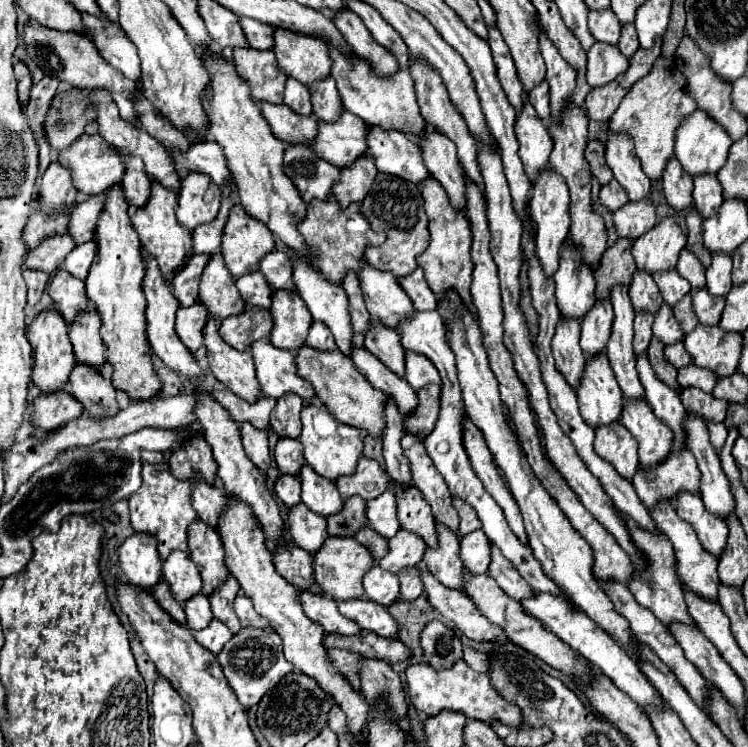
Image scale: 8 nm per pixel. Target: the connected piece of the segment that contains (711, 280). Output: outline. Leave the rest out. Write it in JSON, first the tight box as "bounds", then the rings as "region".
{"bounds":[706,256,732,296],"region":[[[716,256],[716,258],[712,258],[712,264],[706,270],[708,292],[712,296],[726,296],[732,290],[730,270],[732,270],[732,264],[730,264],[728,256]]]}

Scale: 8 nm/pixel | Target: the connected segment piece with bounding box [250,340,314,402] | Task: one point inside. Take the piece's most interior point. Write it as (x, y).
(275, 370)

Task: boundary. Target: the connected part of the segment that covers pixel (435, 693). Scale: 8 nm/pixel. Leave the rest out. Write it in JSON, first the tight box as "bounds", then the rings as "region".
{"bounds":[406,660,522,726],"region":[[[456,660],[452,668],[442,670],[442,672],[436,672],[434,668],[430,668],[430,664],[410,664],[406,668],[406,686],[408,686],[406,694],[412,702],[412,706],[426,716],[434,716],[442,708],[448,708],[448,710],[466,714],[466,718],[470,718],[470,720],[490,722],[496,718],[508,726],[522,724],[522,720],[520,720],[522,714],[518,712],[518,708],[512,702],[506,702],[502,696],[498,696],[490,688],[488,674],[474,672],[464,660]]]}

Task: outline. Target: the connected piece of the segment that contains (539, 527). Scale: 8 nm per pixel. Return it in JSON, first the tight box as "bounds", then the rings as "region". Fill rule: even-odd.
{"bounds":[436,290,638,658],"region":[[[454,290],[446,292],[446,296],[438,302],[436,310],[444,320],[444,326],[448,332],[448,344],[456,356],[458,382],[460,382],[466,414],[482,430],[486,444],[494,456],[494,462],[502,470],[502,474],[508,482],[508,488],[520,506],[528,542],[534,550],[534,556],[540,560],[544,574],[550,580],[554,580],[554,584],[558,584],[558,588],[564,590],[566,598],[572,600],[578,608],[582,608],[582,612],[586,612],[596,622],[596,626],[600,626],[628,656],[636,658],[638,644],[636,644],[634,634],[630,632],[630,624],[626,624],[626,618],[622,618],[614,610],[612,600],[606,596],[606,592],[600,588],[600,584],[596,582],[596,578],[592,574],[592,570],[594,570],[592,548],[586,544],[586,540],[582,536],[578,536],[578,532],[574,532],[574,528],[570,528],[570,520],[566,520],[566,516],[562,516],[562,510],[558,508],[558,504],[554,504],[550,494],[542,488],[542,484],[538,484],[538,478],[534,476],[534,472],[530,472],[528,460],[526,460],[520,444],[516,442],[514,432],[510,432],[510,428],[506,428],[506,420],[502,416],[504,406],[500,400],[498,382],[494,378],[494,374],[490,372],[486,352],[484,352],[482,340],[480,340],[476,316],[462,304],[462,298]]]}

